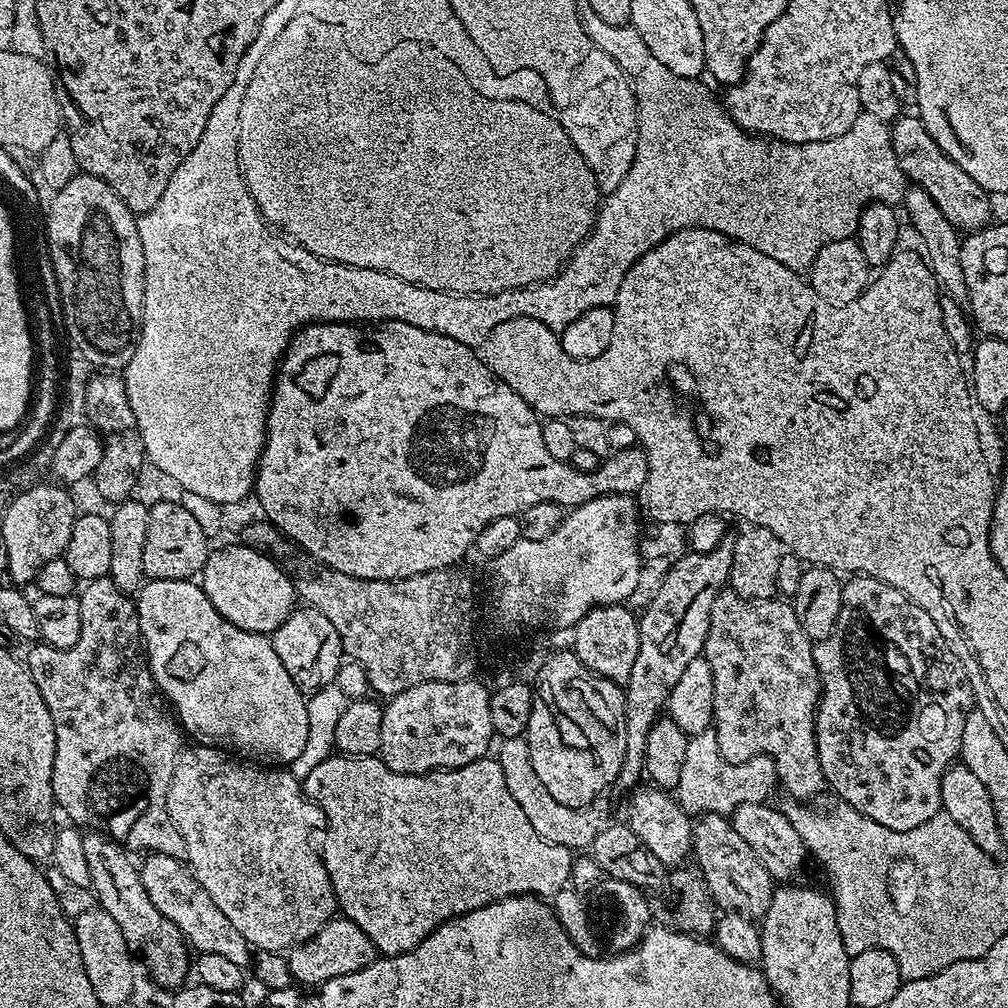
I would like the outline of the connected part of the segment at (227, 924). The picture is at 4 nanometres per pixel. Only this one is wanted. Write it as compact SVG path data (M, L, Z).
M153 852L145 855L143 860L139 865L140 877L142 884L146 886L146 892L150 894L150 900L154 902L154 906L158 906L158 910L162 910L162 914L166 914L178 926L197 953L223 954L230 958L230 962L238 962L242 966L249 963L248 940L238 934L234 922L230 922L230 918L226 918L226 914L222 914L218 906L214 906L214 898L206 894L202 882L198 882L195 872L186 867L181 857Z

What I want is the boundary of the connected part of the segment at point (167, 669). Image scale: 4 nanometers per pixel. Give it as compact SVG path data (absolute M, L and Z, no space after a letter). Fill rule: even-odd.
M195 579L148 580L135 601L142 644L148 647L147 667L152 669L157 689L174 709L181 729L200 746L231 750L268 766L292 765L306 746L308 705L305 693L274 654L271 639L263 632L247 632L226 622Z

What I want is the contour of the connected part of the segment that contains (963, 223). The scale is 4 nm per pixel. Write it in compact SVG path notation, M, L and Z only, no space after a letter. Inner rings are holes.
M897 115L891 121L892 149L894 158L902 170L905 181L911 182L920 188L942 210L942 214L957 230L975 230L981 227L984 216L984 204L978 197L972 196L973 182L951 158L936 145L936 140L919 115ZM964 228L964 229L963 229Z

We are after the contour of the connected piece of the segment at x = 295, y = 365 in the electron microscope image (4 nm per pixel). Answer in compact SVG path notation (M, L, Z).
M382 320L376 323L364 322L308 322L305 328L295 333L294 338L289 339L286 354L281 355L278 365L278 382L273 383L272 394L268 401L268 423L264 425L264 448L260 451L260 463L256 469L256 483L254 485L254 496L260 499L260 508L269 524L273 524L279 532L283 532L293 545L298 546L304 552L309 552L314 559L323 567L333 568L342 574L350 574L354 578L366 578L367 580L397 580L398 578L410 578L414 574L422 574L430 570L438 570L439 568L453 567L464 556L467 548L471 549L476 543L478 534L482 530L482 526L486 526L494 518L506 518L507 516L519 517L521 512L525 512L530 506L534 506L538 500L551 500L558 502L560 507L565 510L577 508L579 504L590 502L599 496L632 496L639 493L646 482L646 474L648 473L648 463L644 458L644 452L638 446L630 448L622 448L613 451L607 458L601 459L600 464L593 472L586 470L578 470L569 466L565 461L556 460L546 451L546 446L542 446L542 434L540 433L541 421L538 419L537 413L533 412L532 407L522 398L518 398L518 394L514 394L514 390L510 390L510 386L503 384L501 380L497 380L484 361L469 345L462 342L454 342L454 338L446 338L442 334L434 334L430 330L418 330L418 326L414 326L410 322L398 322L397 320Z

